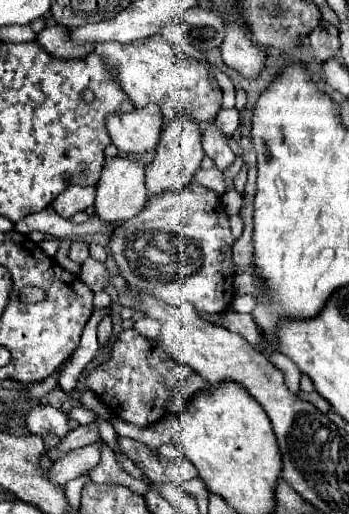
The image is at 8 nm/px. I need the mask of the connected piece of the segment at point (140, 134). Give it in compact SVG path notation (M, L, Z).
M150 103L144 109L130 113L116 113L108 117L108 131L112 143L122 153L150 153L156 151L164 117L158 105Z

